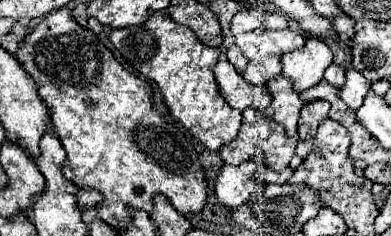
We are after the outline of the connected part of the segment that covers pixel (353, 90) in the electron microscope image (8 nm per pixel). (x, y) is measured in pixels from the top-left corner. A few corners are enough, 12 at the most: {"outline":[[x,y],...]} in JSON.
{"outline":[[351,65],[339,89],[349,109],[357,111],[371,83]]}

